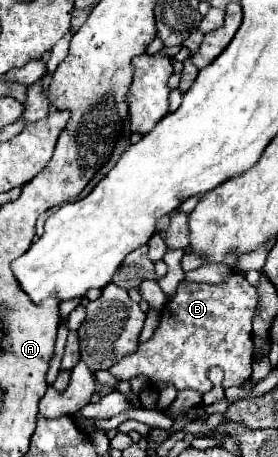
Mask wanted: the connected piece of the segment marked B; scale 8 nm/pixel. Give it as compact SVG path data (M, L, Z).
M231 271L221 283L195 283L183 279L177 295L165 305L153 337L109 371L119 381L123 381L123 377L147 375L157 391L163 391L165 385L171 383L177 391L195 389L205 393L213 387L205 371L221 367L225 371L223 387L237 387L251 377L251 323L255 309L257 289L237 271Z

